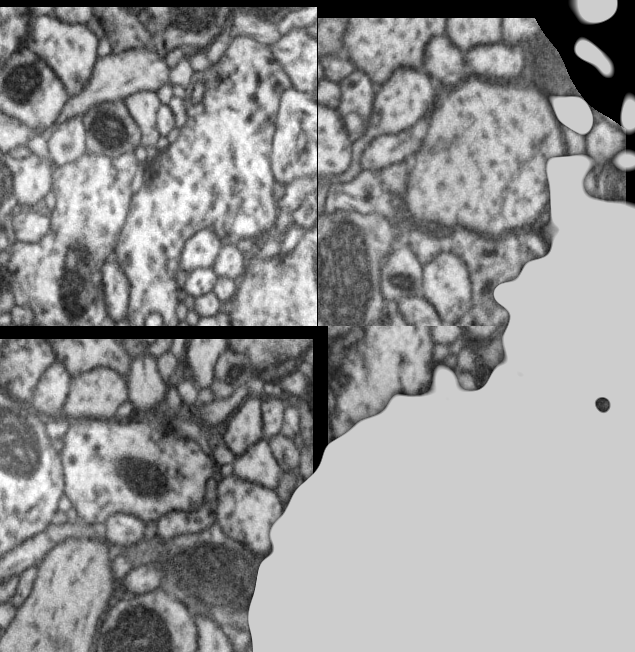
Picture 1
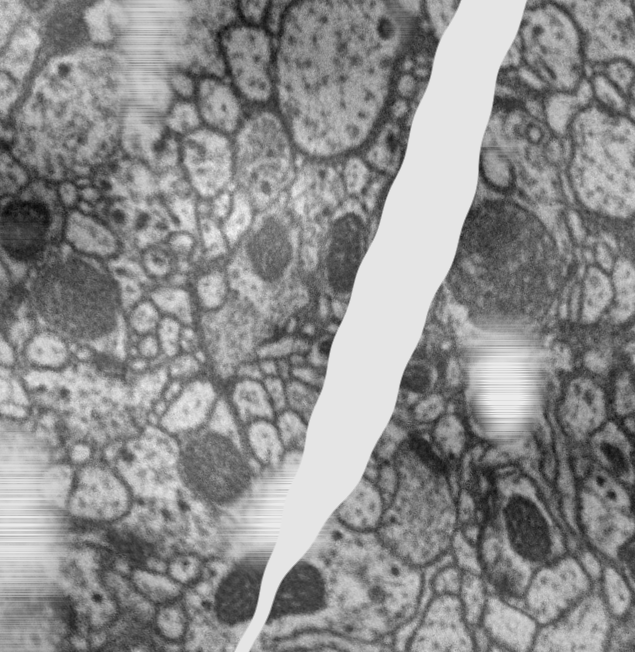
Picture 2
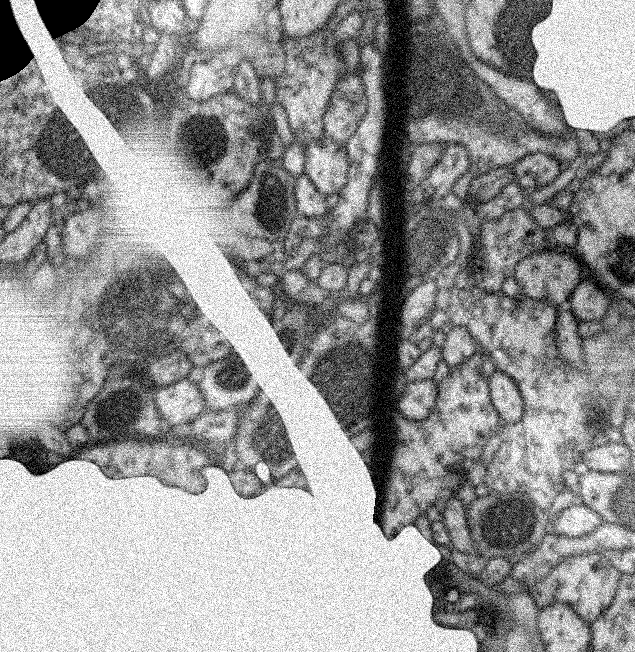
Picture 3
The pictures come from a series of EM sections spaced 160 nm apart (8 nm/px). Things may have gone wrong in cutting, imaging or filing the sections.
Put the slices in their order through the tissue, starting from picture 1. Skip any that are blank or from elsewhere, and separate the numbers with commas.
1, 3, 2

